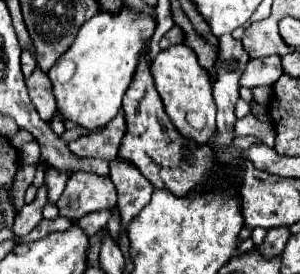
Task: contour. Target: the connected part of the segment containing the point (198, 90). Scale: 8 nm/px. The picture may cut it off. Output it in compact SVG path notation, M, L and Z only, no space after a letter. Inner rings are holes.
M184 43L168 47L166 51L158 53L158 57L150 65L150 71L154 77L156 89L164 101L164 109L166 109L168 117L172 119L172 123L178 127L178 131L186 139L194 139L200 145L208 143L208 137L216 131L216 107L214 107L214 95L212 95L212 79L208 75L208 71L198 63L198 57L194 55L194 51L190 51L190 47L184 47ZM188 111L206 113L208 121L206 121L204 129L196 131L188 125L188 121L186 121Z

